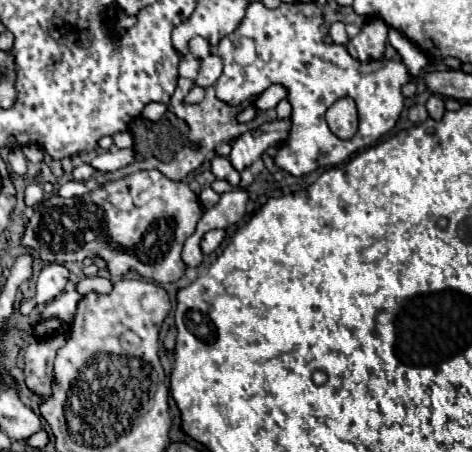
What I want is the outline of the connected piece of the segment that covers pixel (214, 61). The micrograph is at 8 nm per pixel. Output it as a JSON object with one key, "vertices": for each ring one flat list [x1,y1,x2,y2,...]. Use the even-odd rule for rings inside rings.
{"vertices":[[209,54,207,58,201,60,201,68,199,68,199,76,197,76,195,84,201,88,213,86,215,80,221,76,221,72,223,72,223,62,219,60,219,56]]}

